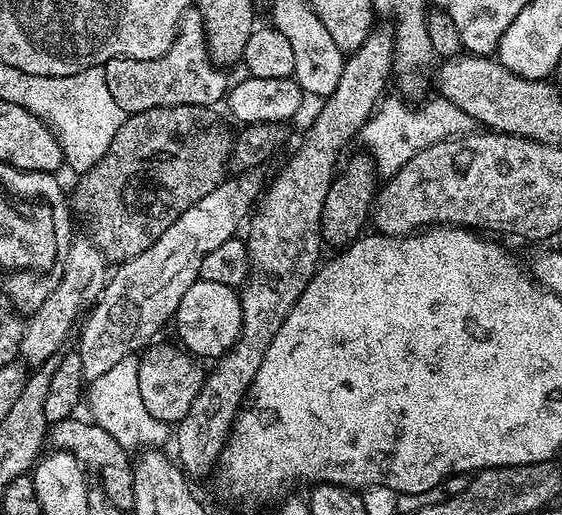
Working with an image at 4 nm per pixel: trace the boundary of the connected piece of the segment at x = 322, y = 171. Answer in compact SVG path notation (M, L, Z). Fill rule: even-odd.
M375 26L367 34L363 46L359 50L348 53L343 66L343 75L339 77L339 86L330 96L324 97L321 113L313 120L309 133L305 136L305 144L301 145L297 153L290 158L281 176L277 177L273 185L268 185L264 194L260 197L251 219L248 221L249 236L244 237L245 249L249 252L249 277L245 279L240 289L241 297L241 333L234 342L233 347L222 356L216 357L213 369L205 372L205 382L202 384L199 394L195 394L195 402L191 402L191 410L182 420L175 425L175 444L177 440L177 452L175 459L181 465L181 471L186 477L205 476L209 470L218 465L221 451L225 448L225 441L229 439L234 420L241 411L246 392L249 391L255 374L259 374L259 366L263 366L263 358L267 354L267 346L279 334L279 326L291 314L295 302L307 290L311 278L316 274L319 261L322 259L321 246L321 215L323 214L323 198L327 198L327 190L331 186L335 173L342 159L341 151L349 139L360 133L365 121L373 114L379 101L386 95L385 87L391 84L393 70L393 33L388 27Z

